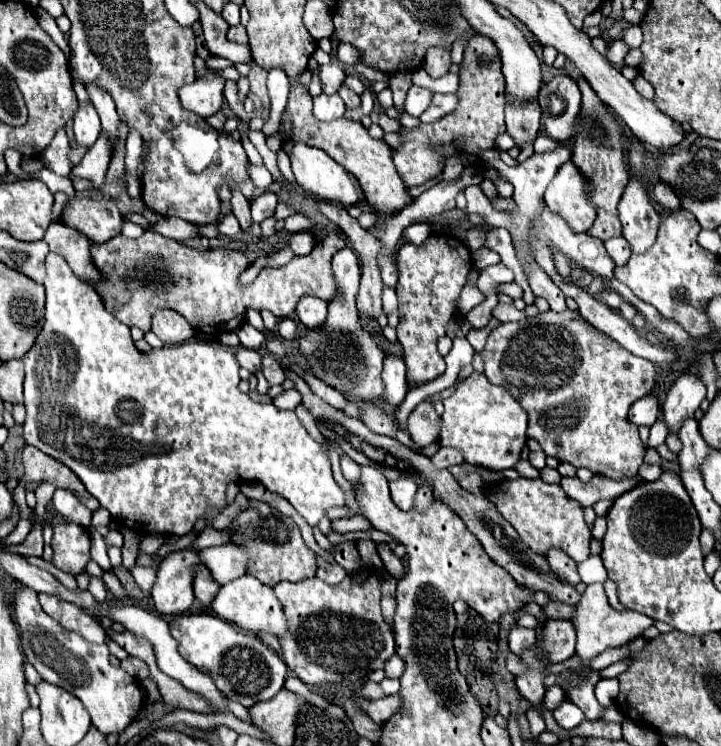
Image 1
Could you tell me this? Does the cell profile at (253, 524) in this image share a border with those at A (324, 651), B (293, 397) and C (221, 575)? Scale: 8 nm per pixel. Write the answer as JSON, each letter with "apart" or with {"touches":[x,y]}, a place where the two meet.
{"A":{"touches":[292,581]},"B":"apart","C":{"touches":[246,553]}}

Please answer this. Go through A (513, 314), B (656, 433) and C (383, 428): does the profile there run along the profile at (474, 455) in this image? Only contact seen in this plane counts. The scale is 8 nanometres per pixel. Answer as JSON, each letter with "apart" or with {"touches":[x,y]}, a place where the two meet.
{"A":"apart","B":"apart","C":"apart"}

